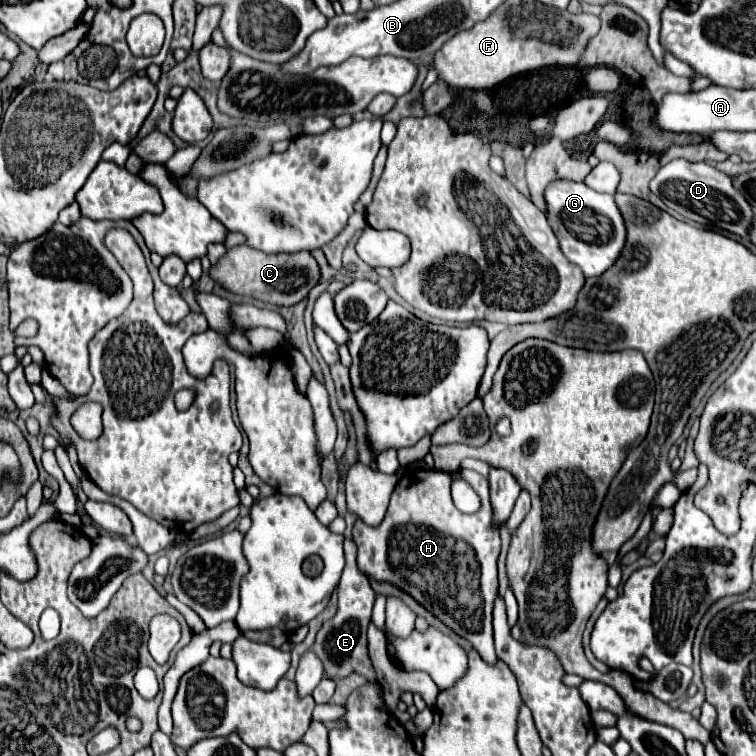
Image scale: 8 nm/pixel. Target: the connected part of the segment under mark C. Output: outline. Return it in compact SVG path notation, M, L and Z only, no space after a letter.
M236 245L226 251L216 267L210 269L210 277L238 295L248 295L272 305L296 305L308 297L312 287L318 285L320 267L308 251L264 253L250 245Z

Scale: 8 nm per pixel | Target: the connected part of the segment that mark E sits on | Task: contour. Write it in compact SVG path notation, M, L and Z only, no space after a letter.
M346 539L344 551L346 551L346 567L338 583L338 613L334 615L334 619L322 625L312 649L318 653L318 657L322 657L328 677L338 681L350 673L360 673L368 681L376 681L376 671L368 659L368 647L366 647L368 645L366 629L368 629L370 615L372 615L374 589L370 587L368 577L356 565L356 545L350 539Z

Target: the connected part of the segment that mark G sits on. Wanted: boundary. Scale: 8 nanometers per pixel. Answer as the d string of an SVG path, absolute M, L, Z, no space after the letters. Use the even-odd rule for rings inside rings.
M552 181L546 189L546 205L548 205L548 221L560 241L562 253L570 263L578 265L586 277L600 277L606 273L622 255L626 245L626 223L620 213L620 207L614 195L596 193L586 183L576 181ZM576 227L586 227L592 237L584 237L584 233L576 233Z

